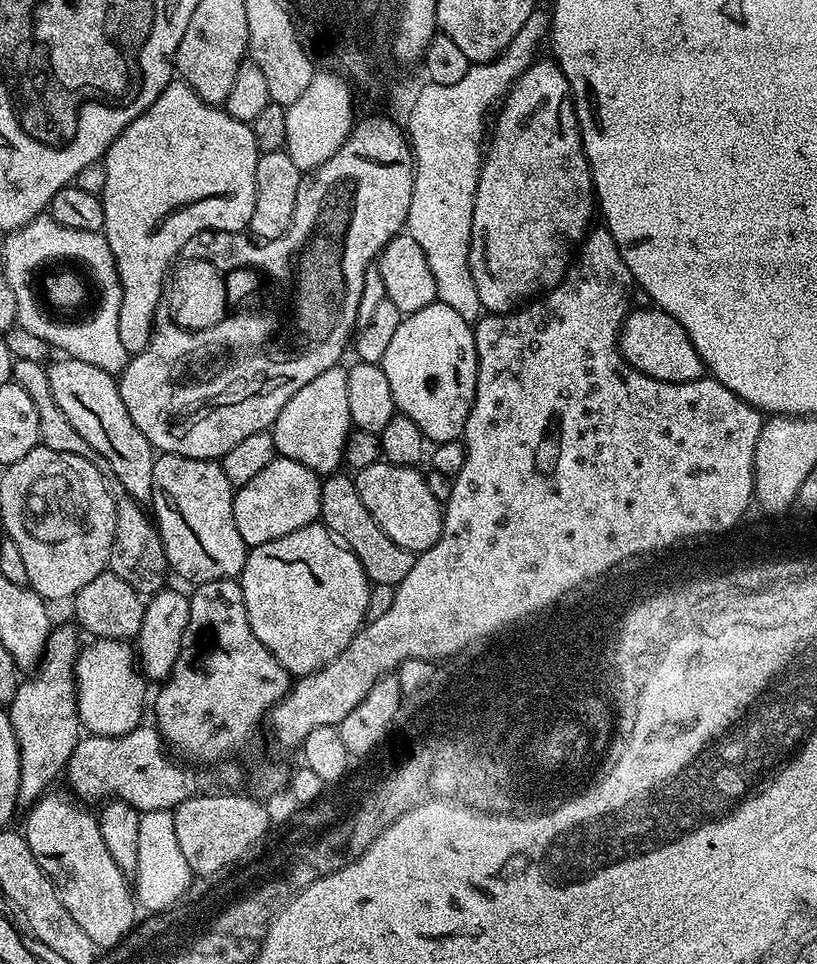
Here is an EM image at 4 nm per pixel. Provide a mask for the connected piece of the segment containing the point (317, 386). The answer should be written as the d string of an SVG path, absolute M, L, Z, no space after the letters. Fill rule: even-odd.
M337 366L318 374L314 382L306 382L306 386L282 406L282 414L278 414L270 429L276 451L283 459L302 462L302 466L321 478L332 475L344 464L346 438L353 429L346 394L347 377L348 368Z

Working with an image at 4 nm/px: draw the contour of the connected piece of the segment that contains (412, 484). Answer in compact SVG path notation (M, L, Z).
M381 462L374 466L366 466L366 470L355 473L354 479L358 498L362 498L362 506L370 510L370 518L382 526L386 538L390 542L398 542L413 554L430 550L434 542L442 534L444 525L444 509L442 501L430 494L428 477L419 467L403 468L397 464Z

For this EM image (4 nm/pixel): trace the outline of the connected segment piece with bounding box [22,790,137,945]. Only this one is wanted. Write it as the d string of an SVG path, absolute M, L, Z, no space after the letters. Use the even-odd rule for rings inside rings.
M56 791L45 792L35 804L25 811L28 813L24 816L23 838L30 846L38 866L56 887L56 893L60 896L62 906L66 906L70 918L78 922L80 935L93 944L98 942L112 945L113 942L118 942L118 937L121 932L124 932L124 928L128 927L129 920L135 917L133 911L137 903L136 901L128 903L129 898L134 896L129 877L118 866L118 862L110 858L110 850L106 850L106 842L102 838L99 819L93 813L91 816L84 809L87 807L73 802L67 795L64 797L62 793Z

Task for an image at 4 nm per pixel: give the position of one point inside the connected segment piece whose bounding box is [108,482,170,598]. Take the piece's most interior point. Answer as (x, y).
(138, 557)

